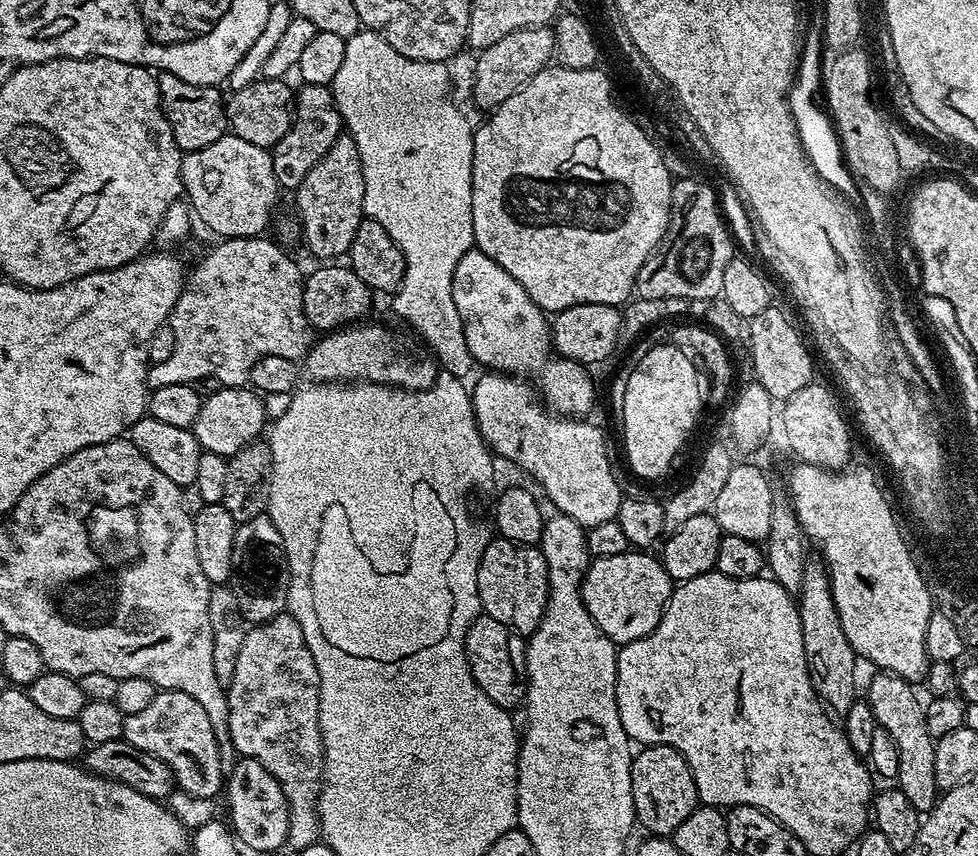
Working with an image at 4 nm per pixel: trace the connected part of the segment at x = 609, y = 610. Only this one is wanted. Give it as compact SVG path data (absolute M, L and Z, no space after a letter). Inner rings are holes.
M629 550L614 554L614 558L595 558L584 572L580 597L590 610L590 618L609 636L613 644L623 646L641 640L658 626L668 599L672 597L674 582L663 563L644 550Z

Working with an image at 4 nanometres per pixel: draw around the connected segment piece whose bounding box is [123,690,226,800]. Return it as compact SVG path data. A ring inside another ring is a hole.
M157 691L150 706L139 714L125 716L123 739L128 740L130 746L138 746L138 750L146 750L146 754L154 754L154 758L166 762L179 791L188 796L208 800L219 788L221 791L225 783L226 772L220 766L220 748L214 738L214 726L210 726L210 714L206 714L190 694Z

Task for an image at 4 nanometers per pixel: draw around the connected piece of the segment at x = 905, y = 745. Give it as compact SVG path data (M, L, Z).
M881 671L868 684L868 708L872 711L875 723L894 738L894 746L898 746L898 786L906 798L910 798L910 806L921 814L927 814L936 806L938 789L934 774L934 750L936 740L928 732L926 708L920 705L916 692L909 681L890 672Z

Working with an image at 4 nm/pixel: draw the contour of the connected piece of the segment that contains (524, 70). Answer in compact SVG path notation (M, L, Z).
M548 26L516 29L485 47L476 60L476 77L472 80L472 96L477 106L495 110L508 97L508 76L527 78L536 75L543 68L549 67L551 60L548 59L553 59L555 51L556 34Z

